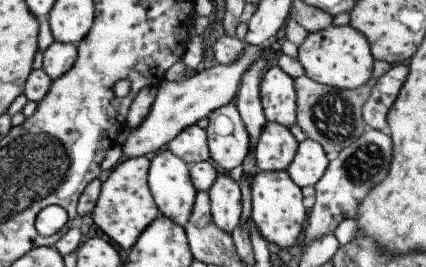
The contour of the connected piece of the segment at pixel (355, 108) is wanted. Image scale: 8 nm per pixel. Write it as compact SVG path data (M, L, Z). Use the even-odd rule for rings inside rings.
M305 74L295 77L292 83L296 92L296 123L307 139L323 147L325 154L339 152L368 129L362 119L362 106L370 95L367 83L354 89L341 90L315 82Z

